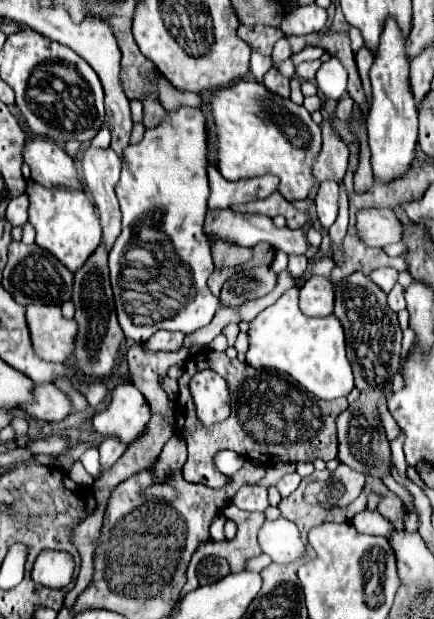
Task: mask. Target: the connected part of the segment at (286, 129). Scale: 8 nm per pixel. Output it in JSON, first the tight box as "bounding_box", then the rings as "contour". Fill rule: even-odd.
{"bounding_box":[210,80,320,202],"contour":[[[238,80],[228,88],[220,88],[210,98],[210,112],[216,124],[218,170],[226,180],[244,180],[264,174],[280,178],[278,192],[294,202],[304,200],[312,188],[312,162],[320,152],[320,126],[310,118],[310,112],[270,92],[256,80]]]}

